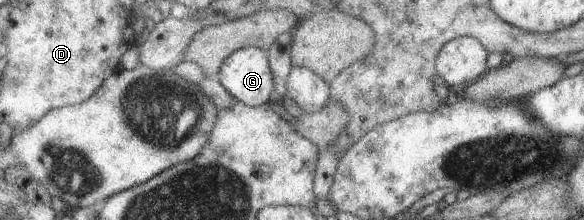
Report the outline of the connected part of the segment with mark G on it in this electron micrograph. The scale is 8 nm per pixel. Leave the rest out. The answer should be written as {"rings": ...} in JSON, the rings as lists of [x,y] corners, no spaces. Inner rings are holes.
{"rings":[[[245,47],[231,54],[217,78],[237,100],[250,107],[272,102],[276,90],[268,53],[259,47]]]}

